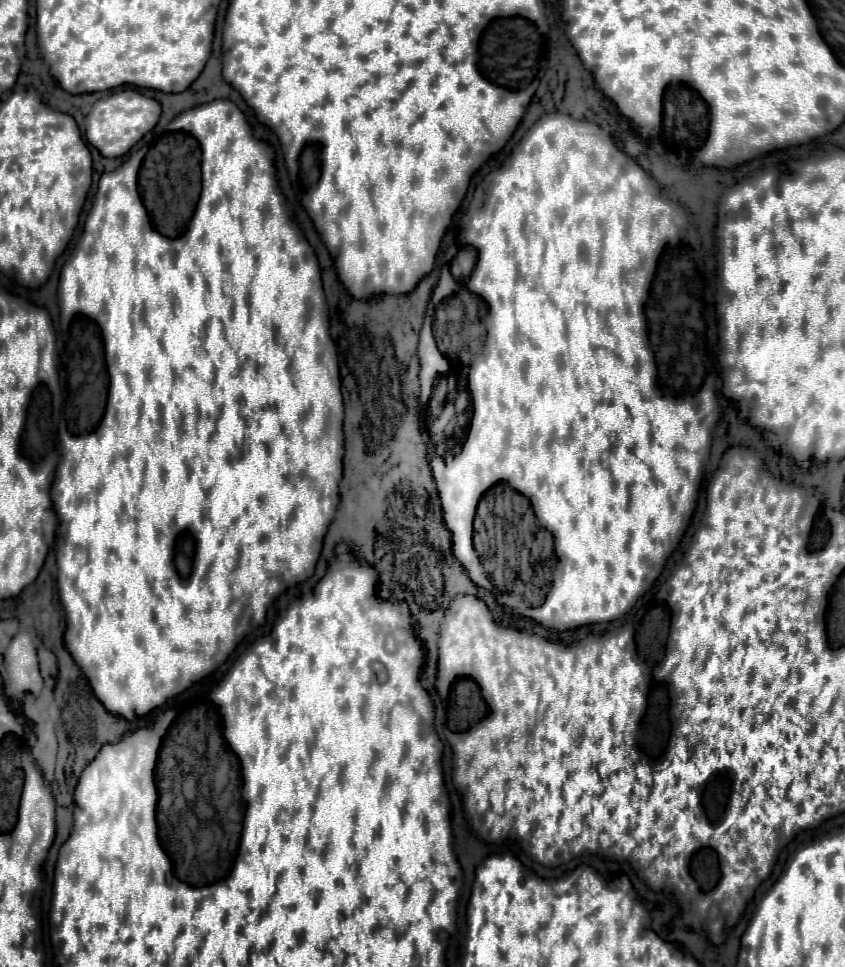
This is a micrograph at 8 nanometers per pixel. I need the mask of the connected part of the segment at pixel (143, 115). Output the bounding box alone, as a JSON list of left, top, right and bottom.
[86,88,162,158]

